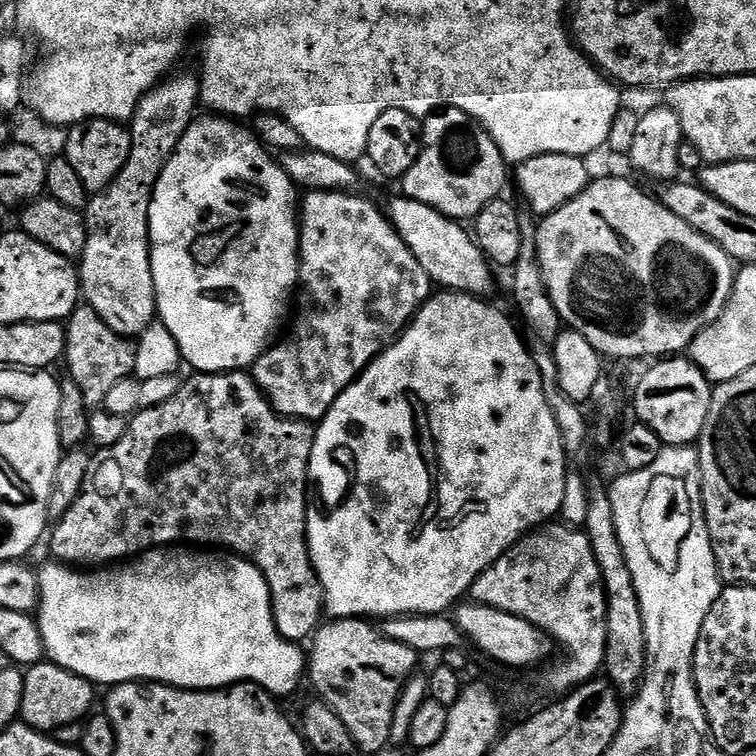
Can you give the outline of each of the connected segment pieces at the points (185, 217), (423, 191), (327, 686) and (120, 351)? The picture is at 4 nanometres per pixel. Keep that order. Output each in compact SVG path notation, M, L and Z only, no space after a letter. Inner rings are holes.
M212 118L216 120L200 120L197 119L193 124L186 130L186 134L178 142L176 147L176 153L168 159L168 165L162 170L162 174L158 178L156 183L156 189L152 195L152 201L150 202L150 218L148 219L148 242L152 245L152 273L154 274L154 290L156 291L156 310L158 313L159 323L166 326L166 330L170 330L170 334L174 334L174 342L178 342L178 350L180 351L183 363L188 364L194 368L197 373L200 374L211 374L214 372L234 372L237 370L248 370L251 369L252 365L255 364L256 359L263 354L265 348L269 347L273 343L276 331L280 328L280 323L284 320L284 315L288 312L288 299L293 296L294 289L299 285L300 282L300 225L298 223L298 189L295 184L291 182L283 182L284 184L276 184L279 180L282 180L281 172L282 169L275 159L268 160L269 153L266 151L263 144L257 142L255 139L249 138L244 145L240 148L240 164L244 167L244 172L248 176L252 176L252 184L232 184L232 180L228 176L224 176L224 124L225 121L220 118Z
M441 108L427 117L422 124L420 153L410 166L410 170L402 178L403 195L409 196L414 202L422 202L442 215L457 222L471 222L476 215L490 202L501 199L504 183L510 180L509 165L504 163L502 154L490 138L490 134L481 128L475 120L471 120L462 110L457 108Z
M336 618L328 623L316 629L311 641L312 656L310 652L306 664L307 675L310 680L312 676L316 687L315 695L346 722L346 730L350 730L350 738L354 738L359 751L383 753L392 737L390 726L396 701L417 671L418 653L410 650L410 646L402 646L402 642L394 642L383 631L375 632L367 619Z
M77 306L66 321L64 330L63 363L68 363L67 375L82 390L89 409L96 410L103 405L106 393L117 382L129 379L136 370L136 346L129 337L120 336L90 307Z

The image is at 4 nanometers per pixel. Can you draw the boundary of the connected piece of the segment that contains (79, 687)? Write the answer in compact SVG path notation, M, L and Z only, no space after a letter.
M51 662L33 664L24 672L20 720L28 727L45 734L55 733L57 728L67 724L81 723L93 711L91 708L96 700L95 691L97 692L97 689L91 680L82 678L62 666Z

